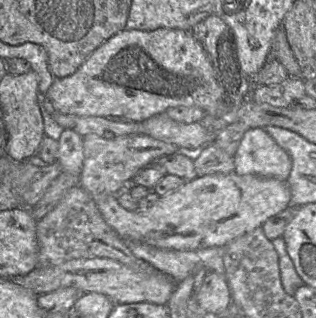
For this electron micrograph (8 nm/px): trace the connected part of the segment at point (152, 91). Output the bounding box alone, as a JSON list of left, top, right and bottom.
[44,29,223,123]

